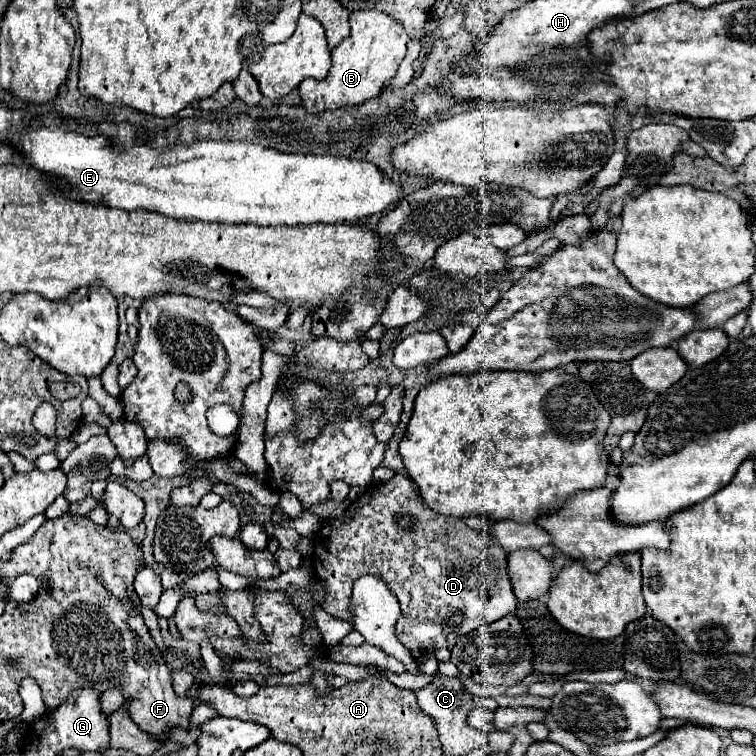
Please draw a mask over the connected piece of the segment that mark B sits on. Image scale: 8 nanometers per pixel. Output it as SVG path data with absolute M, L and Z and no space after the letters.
M375 9L355 11L351 13L349 23L351 37L345 37L345 41L337 45L335 51L331 51L331 69L327 79L305 79L299 85L301 105L313 115L327 109L343 109L375 99L395 77L397 67L405 57L405 45L409 37L405 29L399 23L395 23L389 15L379 13Z

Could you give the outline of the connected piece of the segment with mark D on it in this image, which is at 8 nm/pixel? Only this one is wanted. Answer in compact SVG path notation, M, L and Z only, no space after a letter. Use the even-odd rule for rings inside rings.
M393 475L393 479L389 479L385 483L371 483L369 489L355 503L351 503L351 507L341 517L327 519L323 523L323 527L319 529L319 533L315 537L315 565L313 565L313 569L315 569L315 573L319 577L323 577L325 587L327 587L325 611L335 615L337 619L343 619L343 621L349 621L349 611L347 609L349 609L349 599L351 599L351 589L353 589L355 579L359 579L361 575L377 575L379 579L383 579L389 585L389 589L395 593L399 603L401 603L401 615L399 615L399 619L395 623L395 635L413 655L419 655L423 649L441 649L441 647L451 649L461 635L467 635L473 629L485 627L485 625L489 625L489 623L493 623L493 621L497 621L497 619L501 619L501 617L505 617L505 615L509 615L509 613L513 613L517 609L513 587L511 587L511 581L509 581L509 575L507 575L507 555L503 553L503 549L499 549L499 545L493 545L491 539L483 537L481 533L469 529L463 519L459 519L459 517L445 517L445 515L439 515L439 513L431 511L423 503L423 499L421 499L421 495L417 491L417 485L409 477L403 477L403 475ZM399 513L407 513L407 515L411 515L415 519L415 527L411 531L403 531L403 529L397 527L395 515L399 515Z

